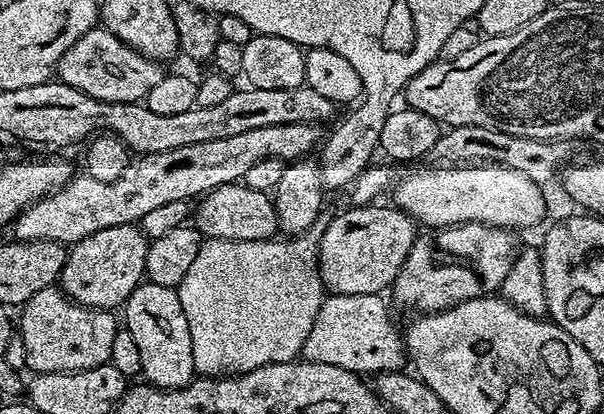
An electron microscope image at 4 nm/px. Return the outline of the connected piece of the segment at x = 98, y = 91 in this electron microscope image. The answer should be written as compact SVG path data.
M95 27L87 31L56 64L56 77L63 85L71 85L75 91L97 97L100 101L115 103L138 103L145 98L146 93L163 77L163 70L153 60L143 57L132 46L125 45L120 38L103 27Z

